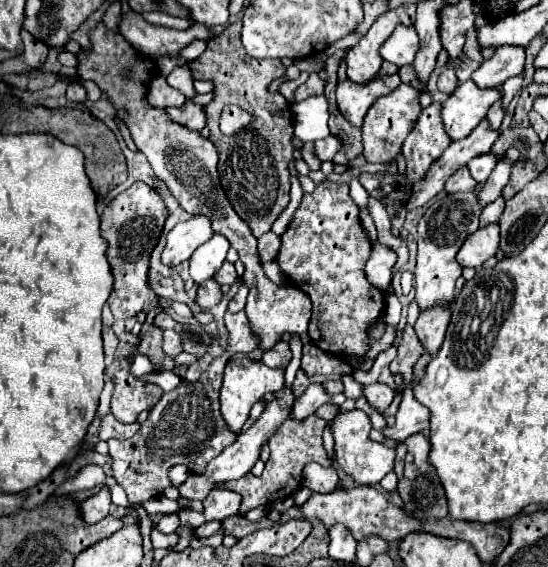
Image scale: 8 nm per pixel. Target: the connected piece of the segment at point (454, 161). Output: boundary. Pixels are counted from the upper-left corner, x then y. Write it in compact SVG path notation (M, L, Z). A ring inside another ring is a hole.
M482 120L470 132L470 136L452 142L444 150L444 154L430 166L426 178L416 182L414 192L412 192L410 200L406 202L406 210L416 210L416 208L424 206L430 198L434 198L438 192L442 192L448 176L454 174L456 168L460 168L462 164L468 164L474 156L490 152L496 138L498 138L498 132L488 130L488 122Z

